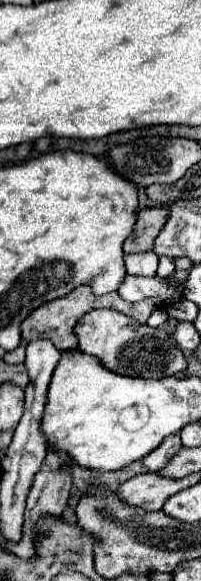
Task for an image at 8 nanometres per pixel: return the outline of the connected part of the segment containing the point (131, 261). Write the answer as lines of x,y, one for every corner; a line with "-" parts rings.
155,252
125,254
125,266
127,266
127,274
155,276
155,272
157,272
157,254

